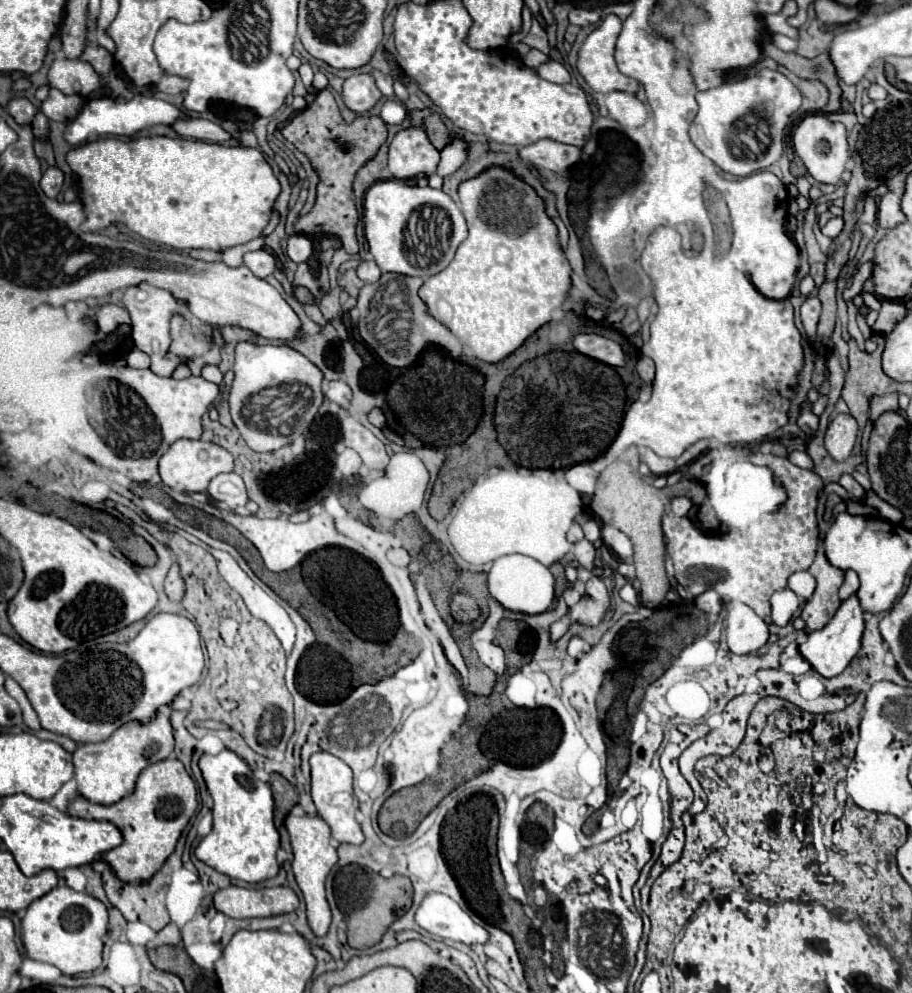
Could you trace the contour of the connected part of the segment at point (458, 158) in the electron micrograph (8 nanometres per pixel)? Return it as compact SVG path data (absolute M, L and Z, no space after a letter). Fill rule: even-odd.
M453 136L453 142L441 152L441 162L435 172L439 176L449 176L457 172L465 160L467 160L467 144Z

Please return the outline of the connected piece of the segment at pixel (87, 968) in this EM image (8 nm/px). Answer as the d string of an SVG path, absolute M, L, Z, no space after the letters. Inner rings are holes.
M57 886L27 908L21 926L23 946L29 958L53 964L67 976L93 972L101 966L101 936L107 934L107 908L97 898L67 886Z

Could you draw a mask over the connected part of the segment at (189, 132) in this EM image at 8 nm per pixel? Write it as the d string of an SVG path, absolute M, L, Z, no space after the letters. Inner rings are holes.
M179 118L171 124L171 128L181 138L193 138L193 140L205 140L205 142L225 142L231 138L231 134L225 132L221 126L203 118Z

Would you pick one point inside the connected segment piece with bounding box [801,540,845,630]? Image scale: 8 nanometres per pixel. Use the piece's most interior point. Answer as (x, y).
(820, 608)

